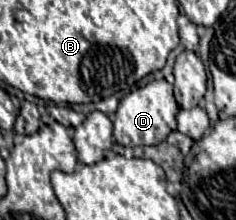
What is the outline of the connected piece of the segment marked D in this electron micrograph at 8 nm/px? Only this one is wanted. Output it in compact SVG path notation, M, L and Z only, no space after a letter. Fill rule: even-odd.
M166 79L150 81L144 87L138 87L136 91L120 99L114 119L114 139L124 147L158 145L168 137L170 131L176 129L176 113L178 105L172 95L172 85Z

